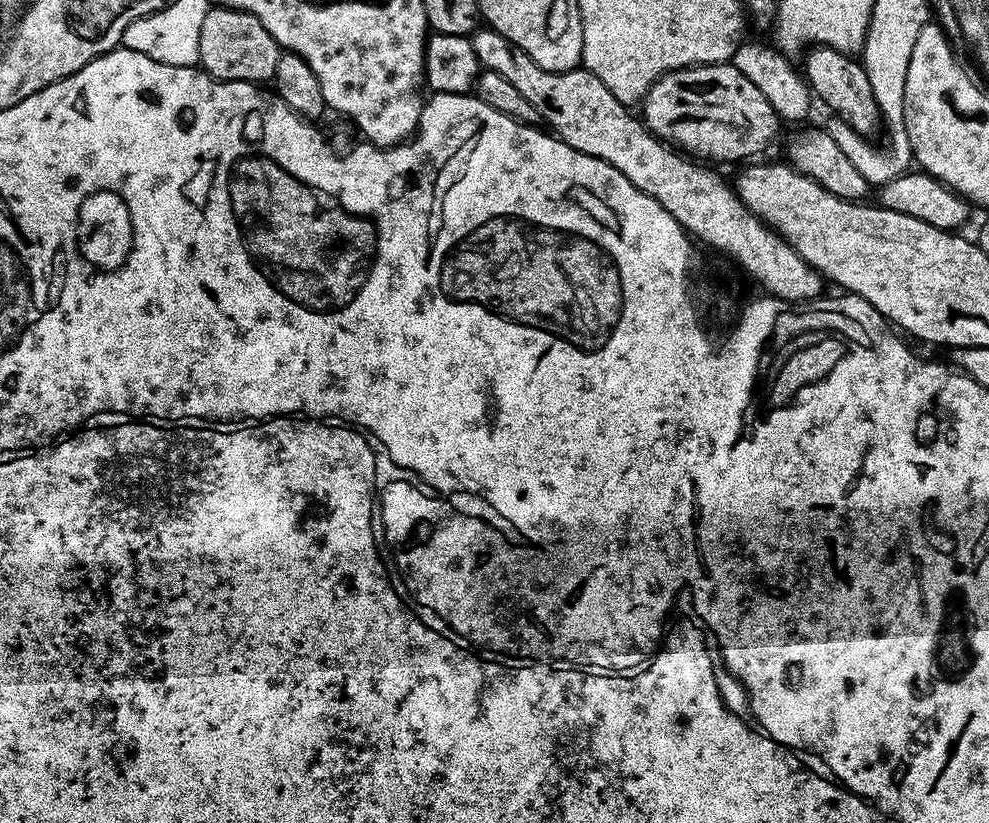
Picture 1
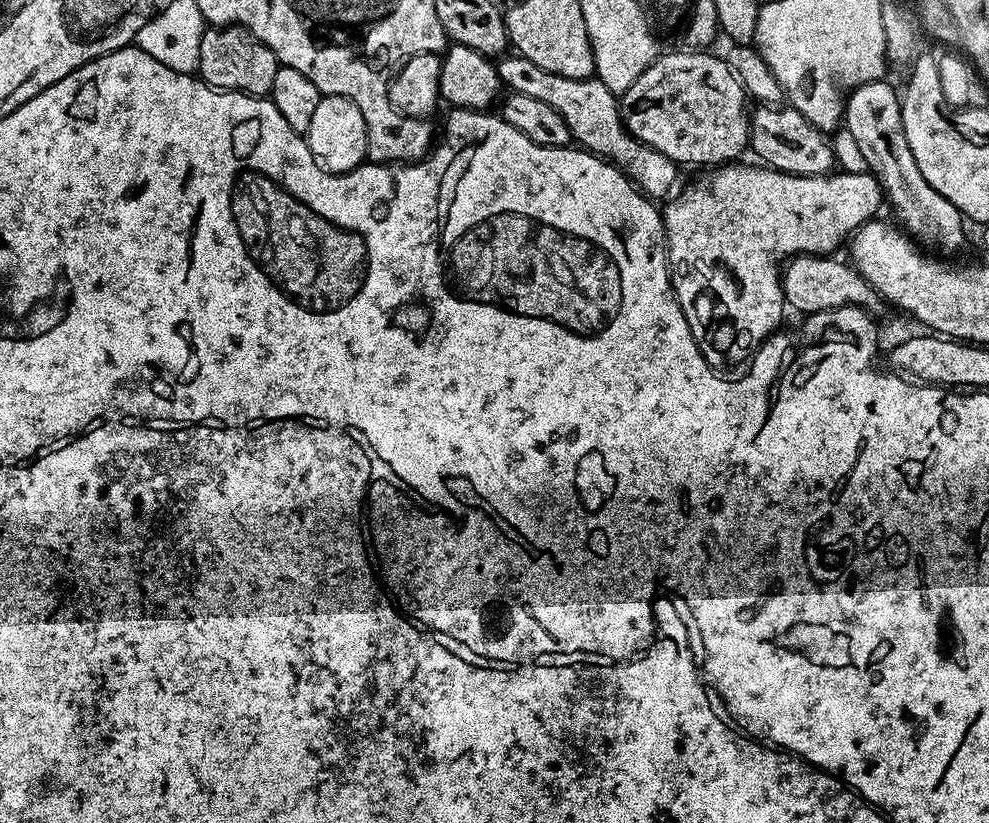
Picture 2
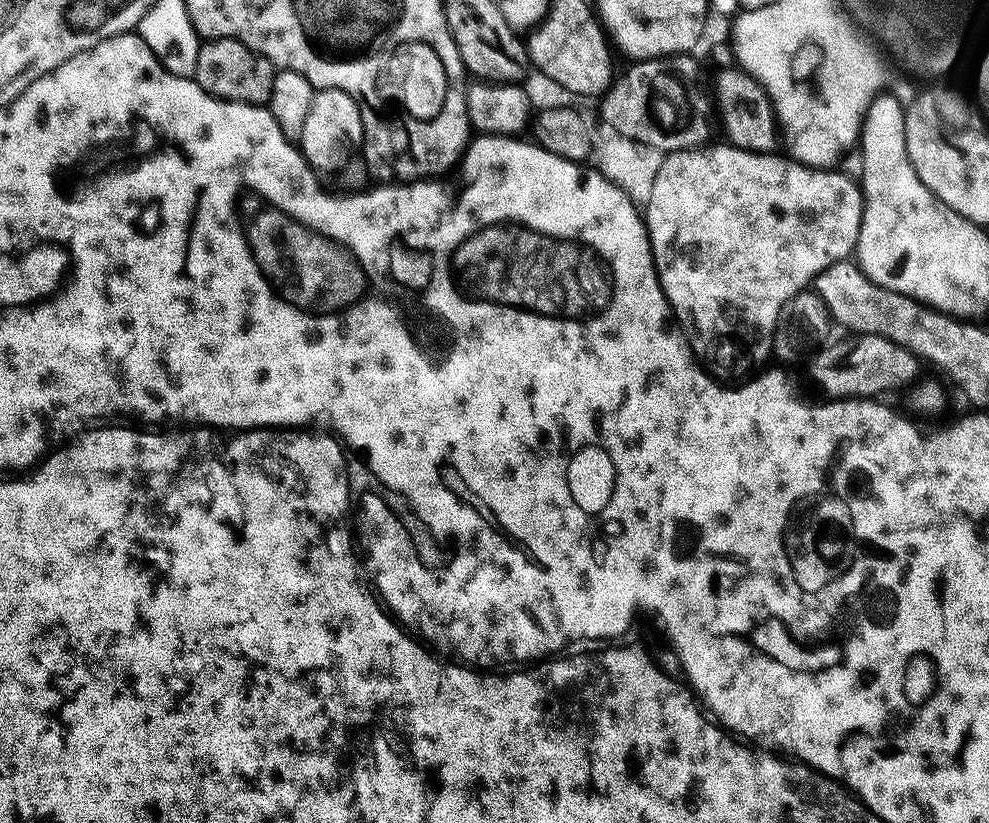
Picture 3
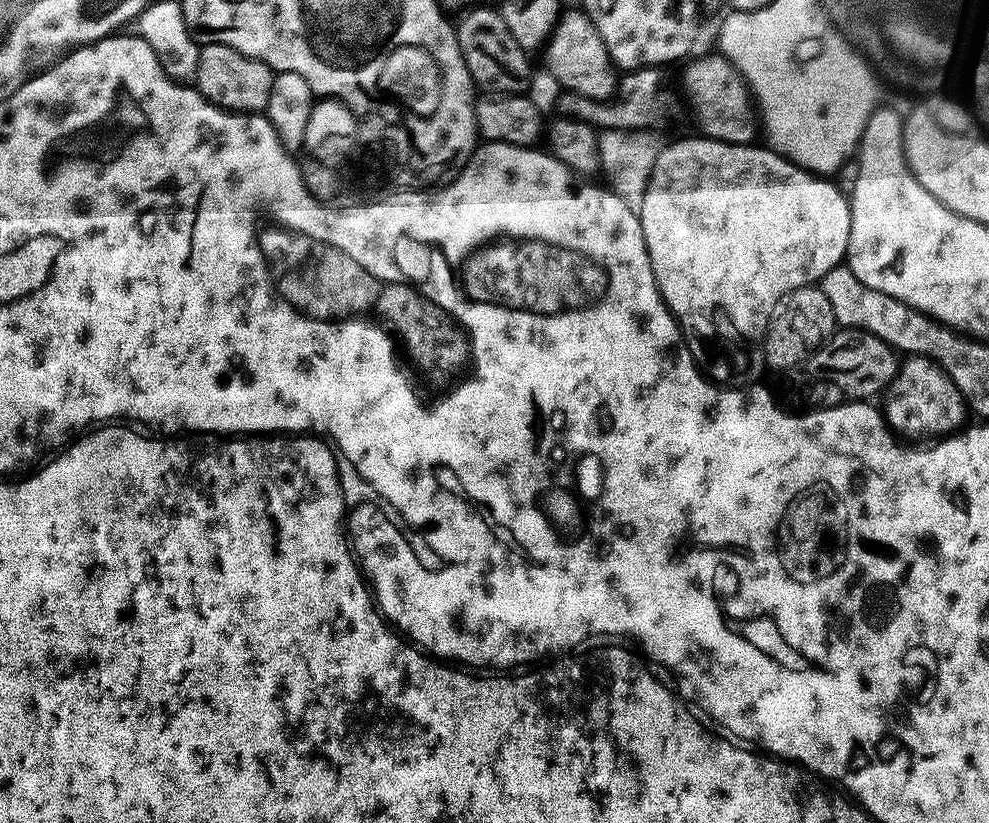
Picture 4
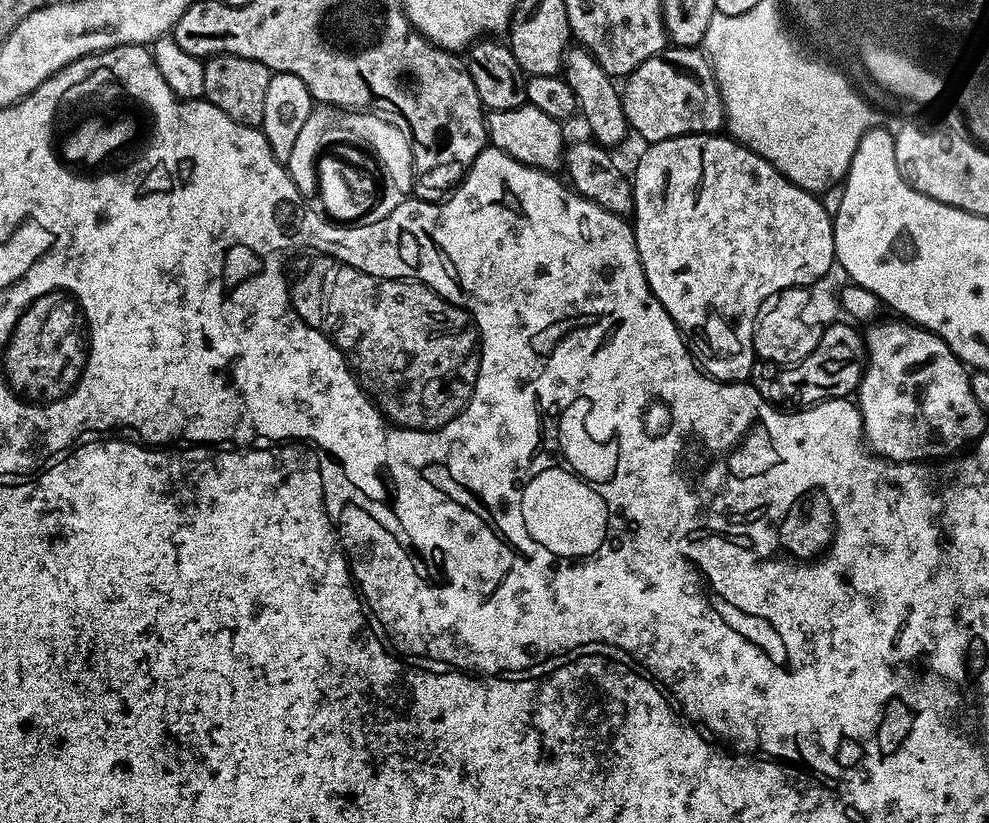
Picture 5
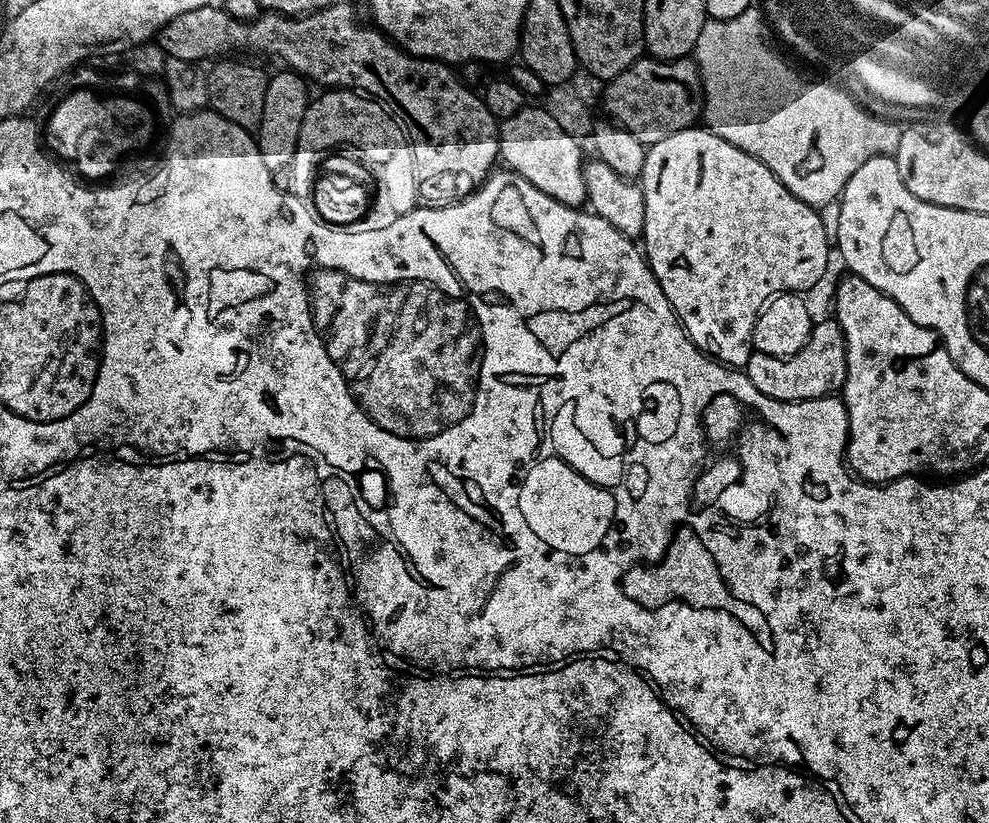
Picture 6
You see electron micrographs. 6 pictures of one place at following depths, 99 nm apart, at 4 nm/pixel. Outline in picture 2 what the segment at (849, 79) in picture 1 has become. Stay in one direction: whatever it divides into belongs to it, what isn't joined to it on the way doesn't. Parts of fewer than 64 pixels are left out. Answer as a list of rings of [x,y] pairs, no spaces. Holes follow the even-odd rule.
[[[884,78],[872,80],[869,84],[859,84],[857,88],[851,89],[847,93],[843,118],[846,131],[854,134],[854,142],[858,142],[858,150],[862,150],[862,155],[866,158],[868,171],[875,176],[880,187],[884,189],[887,207],[892,207],[893,214],[905,224],[904,228],[917,241],[925,240],[928,244],[937,244],[944,252],[956,252],[964,244],[965,221],[959,210],[946,198],[942,198],[942,194],[938,194],[938,190],[934,190],[934,186],[930,186],[930,182],[926,182],[926,178],[922,178],[922,174],[914,162],[914,154],[910,154],[910,142],[906,142],[906,134],[902,126],[902,110],[900,109],[901,97],[898,95],[897,89],[895,92],[886,81],[887,79]]]

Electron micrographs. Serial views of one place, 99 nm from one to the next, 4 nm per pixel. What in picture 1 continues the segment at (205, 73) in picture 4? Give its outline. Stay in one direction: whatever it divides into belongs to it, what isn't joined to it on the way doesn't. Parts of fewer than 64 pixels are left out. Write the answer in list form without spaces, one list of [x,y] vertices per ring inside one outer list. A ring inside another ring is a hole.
[[[209,7],[206,18],[202,22],[202,34],[198,38],[200,51],[199,67],[216,80],[230,82],[250,82],[263,85],[272,80],[274,70],[278,70],[278,58],[281,47],[258,22],[258,18],[249,12],[237,8]]]

